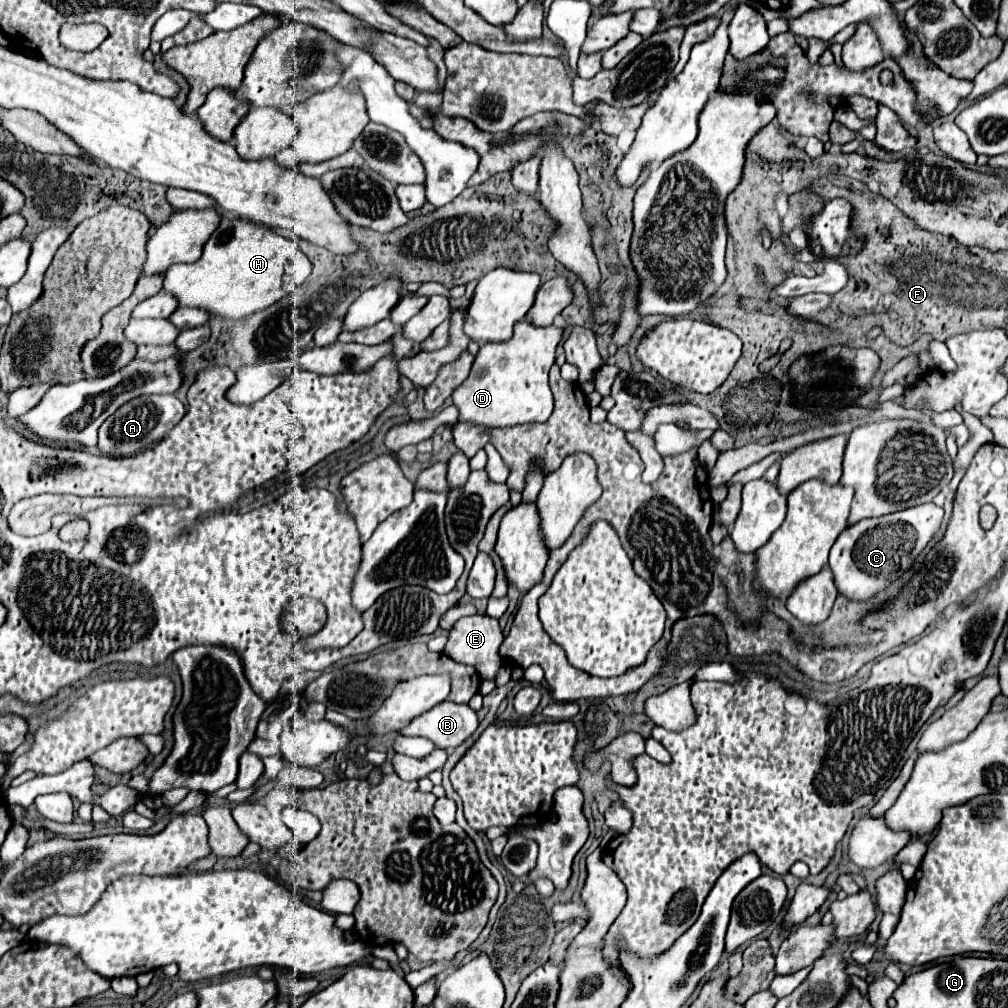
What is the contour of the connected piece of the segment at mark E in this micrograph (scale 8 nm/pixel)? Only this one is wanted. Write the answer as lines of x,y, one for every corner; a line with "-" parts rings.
470,615
462,617
454,623
454,627
448,633
448,643
444,647
444,653
456,659
458,663
472,665
486,681
494,681
498,669
502,667
504,659
500,657
500,643
504,641
503,631
498,627
496,619
490,619
488,615

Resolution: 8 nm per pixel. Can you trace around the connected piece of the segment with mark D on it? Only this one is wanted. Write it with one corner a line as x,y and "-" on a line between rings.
524,321
516,327
516,335
512,335
508,343
482,345
468,379
452,393
452,401
460,411
458,421
482,427
510,427
546,421
554,409
548,371
554,365
554,351
560,339
562,329
554,325
534,327

